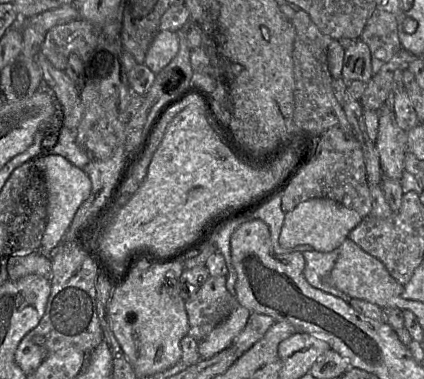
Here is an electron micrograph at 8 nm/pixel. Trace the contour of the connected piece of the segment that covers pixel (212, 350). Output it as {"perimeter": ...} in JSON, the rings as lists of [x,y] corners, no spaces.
{"perimeter":[[[238,305],[225,320],[198,343],[201,359],[210,358],[229,347],[245,327],[250,314],[247,308]]]}

